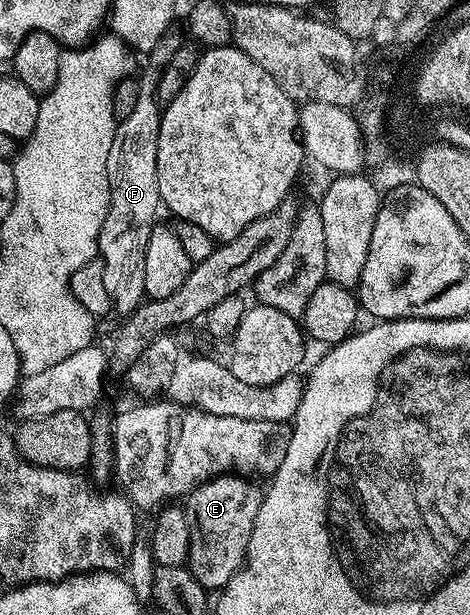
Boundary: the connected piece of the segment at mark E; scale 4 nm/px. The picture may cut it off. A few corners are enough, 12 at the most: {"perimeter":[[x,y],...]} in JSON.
{"perimeter":[[243,473],[185,496],[185,566],[211,593],[247,561],[263,491]]}

